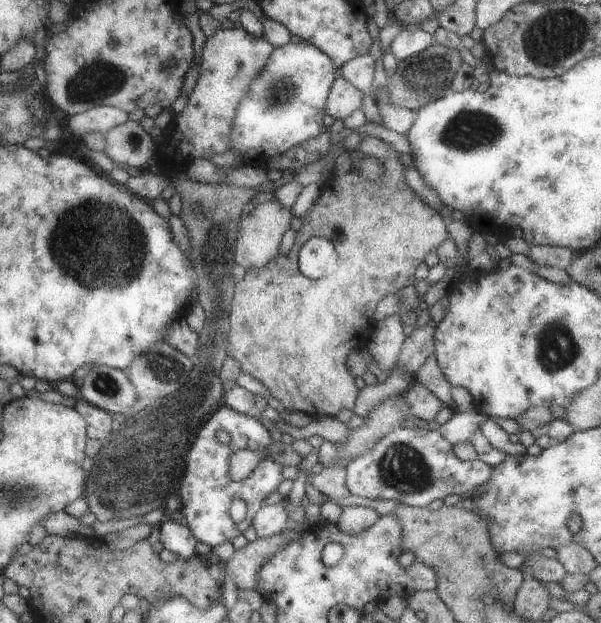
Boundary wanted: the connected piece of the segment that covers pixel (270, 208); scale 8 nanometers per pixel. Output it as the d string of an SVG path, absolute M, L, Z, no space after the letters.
M276 199L254 206L237 224L237 237L233 249L233 261L248 270L268 266L279 254L284 233L288 231L292 213Z

